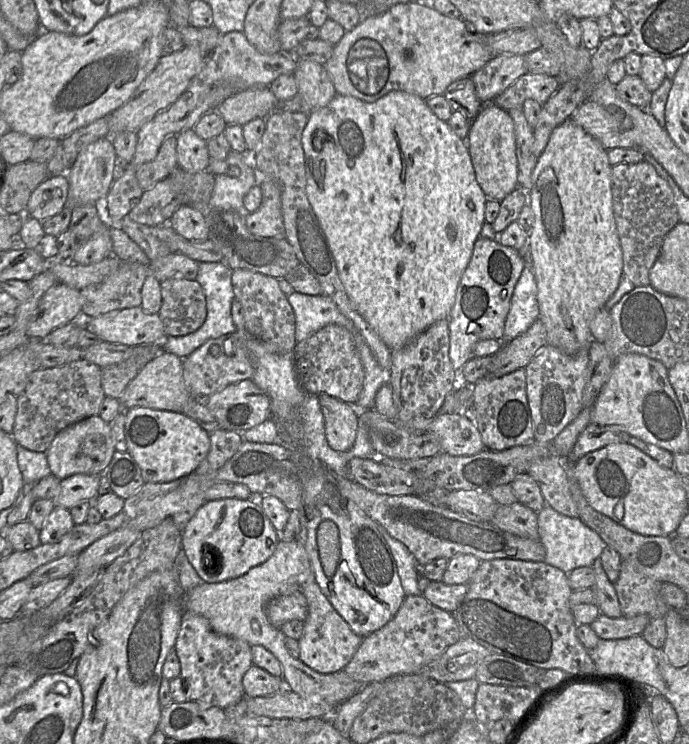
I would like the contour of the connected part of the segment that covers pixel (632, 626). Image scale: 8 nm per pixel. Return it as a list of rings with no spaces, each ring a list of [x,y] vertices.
[[[600,614],[590,627],[600,639],[616,640],[641,635],[650,621],[647,614],[621,618],[609,618]]]

